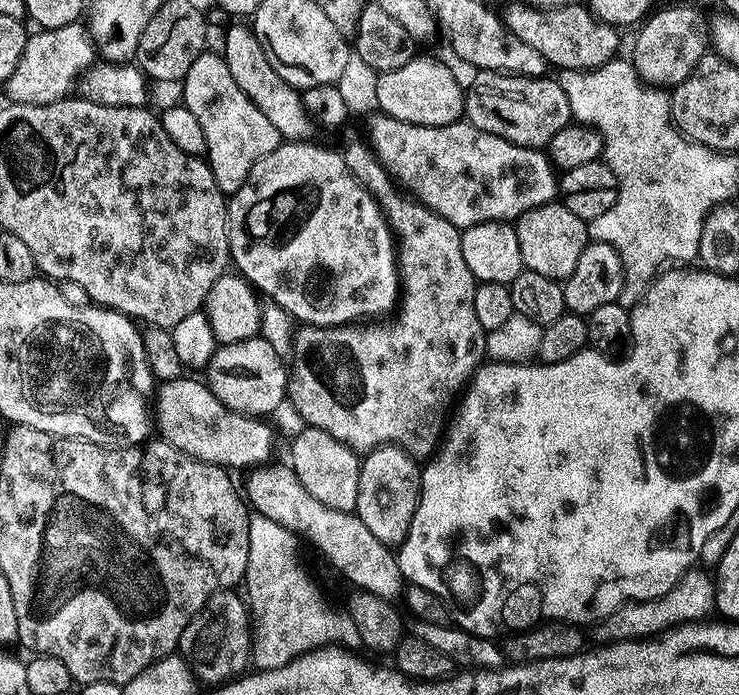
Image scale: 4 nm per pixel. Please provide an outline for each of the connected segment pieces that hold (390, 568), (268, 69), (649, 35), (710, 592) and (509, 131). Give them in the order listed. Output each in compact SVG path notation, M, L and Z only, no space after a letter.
M276 463L257 466L247 473L247 503L259 515L270 518L270 522L278 522L278 526L289 528L296 534L305 532L316 542L317 548L329 562L356 587L353 589L369 596L380 596L389 602L395 601L406 584L396 561L396 552L389 545L374 538L374 534L370 534L366 527L366 522L362 522L362 518L355 512L330 510L330 506L322 506L322 502L318 502L318 498L314 498L314 494L310 494L306 486L302 486L302 482L298 482L287 463Z
M244 22L232 23L234 24L224 32L222 55L234 82L238 82L238 86L242 86L246 98L250 98L250 102L254 102L254 106L258 106L258 110L262 110L262 114L266 114L266 118L270 118L270 122L274 122L274 126L285 141L305 139L309 135L307 132L310 120L304 111L301 93L290 87L277 74L274 66L270 66L251 27Z
M692 4L659 8L639 25L630 59L641 80L653 86L675 86L695 70L696 63L709 51L710 24L708 28L703 14Z
M693 566L685 572L684 577L678 581L673 588L666 594L661 596L654 596L651 598L636 598L627 604L623 604L618 610L611 612L605 620L599 621L591 629L590 636L596 640L596 642L615 642L618 640L646 640L649 638L655 638L660 635L661 632L667 632L669 628L676 628L679 624L694 624L697 622L704 622L709 619L708 615L713 615L716 606L716 581L713 573L708 572L704 568L699 566Z
M477 71L476 77L472 80L472 89L467 89L464 97L464 111L463 115L466 117L468 123L478 126L478 130L486 130L490 134L498 134L498 138L506 138L515 144L521 144L527 148L543 149L550 142L550 138L554 138L554 134L558 134L558 130L562 130L572 120L572 111L570 110L570 102L566 98L566 94L562 90L559 79L545 78L544 76L514 76L506 72L482 72Z

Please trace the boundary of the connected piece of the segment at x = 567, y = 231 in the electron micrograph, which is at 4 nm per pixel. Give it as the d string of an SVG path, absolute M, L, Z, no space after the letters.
M559 202L526 210L516 217L514 227L518 234L518 250L522 250L525 269L561 282L567 280L570 274L574 274L578 258L590 242L590 228L586 221L578 218L578 214L566 210L566 206Z

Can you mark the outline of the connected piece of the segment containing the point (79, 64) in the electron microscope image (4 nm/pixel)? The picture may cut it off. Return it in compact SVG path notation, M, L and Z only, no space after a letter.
M83 23L33 31L26 42L26 50L22 50L22 58L14 74L10 74L6 82L7 99L13 104L49 104L63 100L71 93L68 91L74 88L78 77L92 67L97 56L96 45L92 43Z

